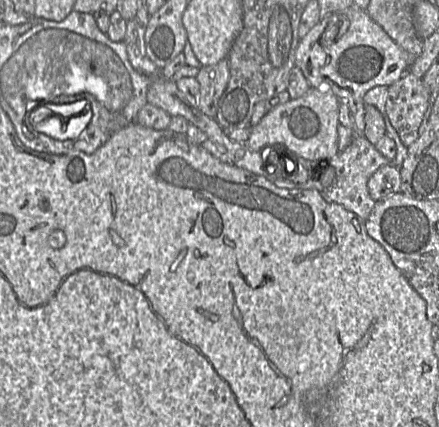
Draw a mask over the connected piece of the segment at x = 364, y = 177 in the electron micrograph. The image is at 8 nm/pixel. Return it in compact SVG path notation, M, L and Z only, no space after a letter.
M354 136L351 144L343 151L326 161L316 164L319 174L315 169L314 188L329 203L342 205L347 211L353 212L363 220L367 220L376 202L371 198L367 183L373 173L381 166L392 164L385 158L376 147L371 144L364 136Z

